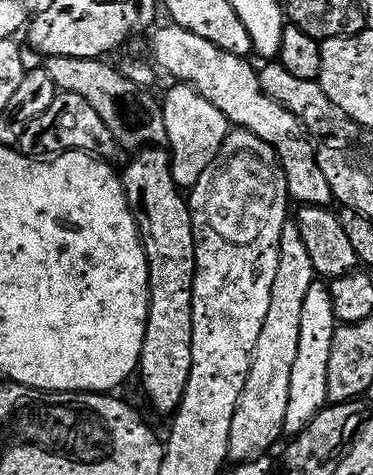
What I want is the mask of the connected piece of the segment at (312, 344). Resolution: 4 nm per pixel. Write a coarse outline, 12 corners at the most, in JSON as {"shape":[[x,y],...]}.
{"shape":[[313,283],[290,370],[285,437],[329,407],[326,374],[338,321]]}

